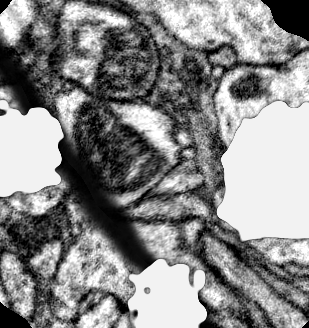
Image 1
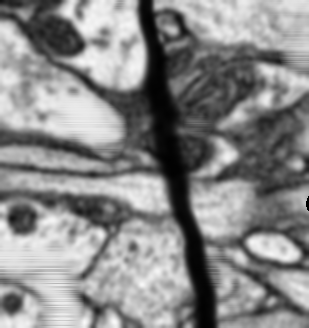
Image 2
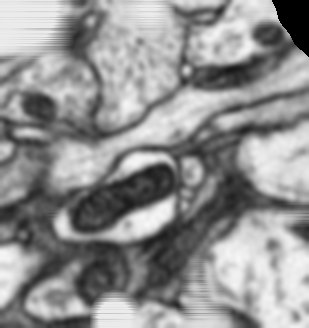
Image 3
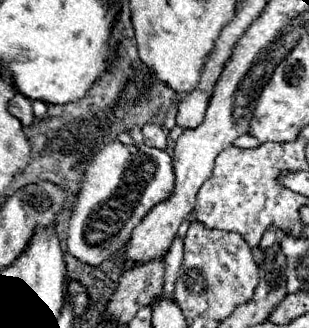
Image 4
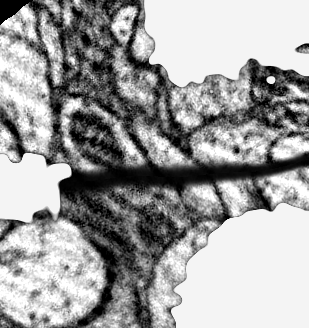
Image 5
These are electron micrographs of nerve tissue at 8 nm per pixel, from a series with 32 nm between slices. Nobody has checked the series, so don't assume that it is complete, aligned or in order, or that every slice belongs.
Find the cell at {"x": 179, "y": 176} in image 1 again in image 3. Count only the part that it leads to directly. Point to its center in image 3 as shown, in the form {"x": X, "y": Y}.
{"x": 192, "y": 169}

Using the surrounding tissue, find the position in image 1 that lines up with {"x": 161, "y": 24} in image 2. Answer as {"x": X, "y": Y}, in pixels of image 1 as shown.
{"x": 225, "y": 59}

